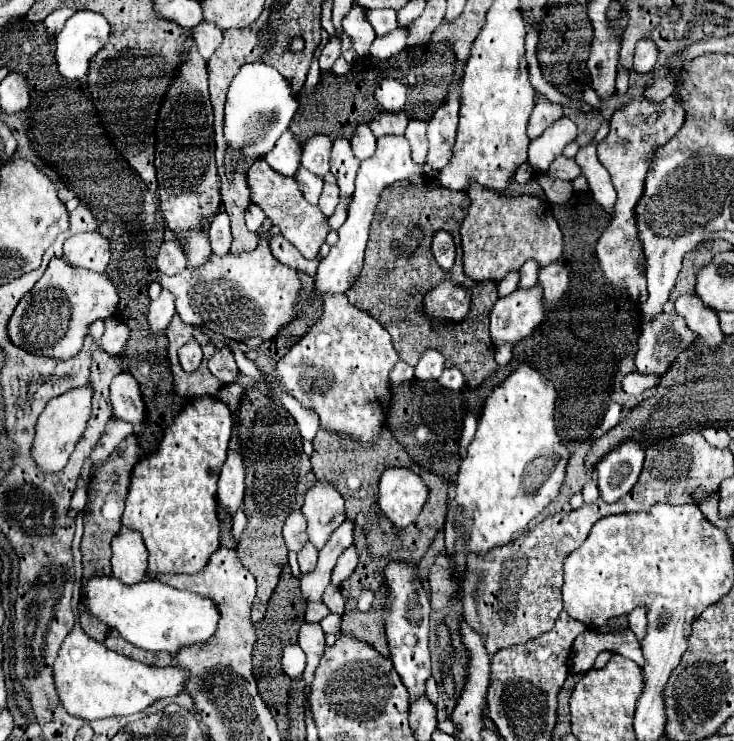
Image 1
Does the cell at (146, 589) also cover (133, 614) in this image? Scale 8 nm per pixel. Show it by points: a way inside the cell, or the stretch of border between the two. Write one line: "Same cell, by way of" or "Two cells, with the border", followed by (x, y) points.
Same cell, by way of (141, 602)

